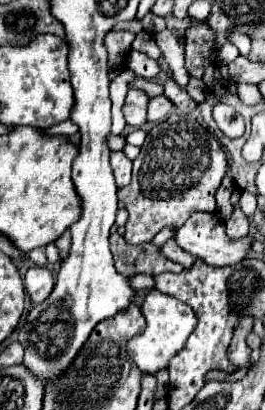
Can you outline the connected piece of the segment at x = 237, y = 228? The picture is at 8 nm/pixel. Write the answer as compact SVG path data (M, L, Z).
M235 207L233 217L225 225L227 225L227 235L231 239L241 239L241 237L245 237L249 233L249 219L241 213L239 207Z

